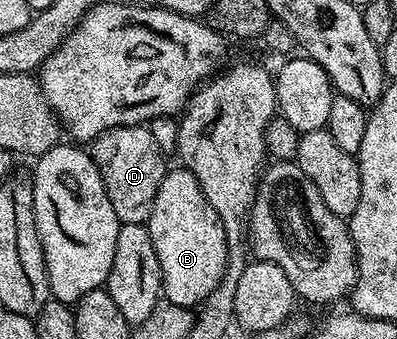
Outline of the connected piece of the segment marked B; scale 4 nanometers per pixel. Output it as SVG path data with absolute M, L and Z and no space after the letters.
M175 166L167 171L160 190L156 190L148 227L156 258L160 258L163 297L181 308L201 305L216 290L226 269L226 239L216 210L189 170Z

